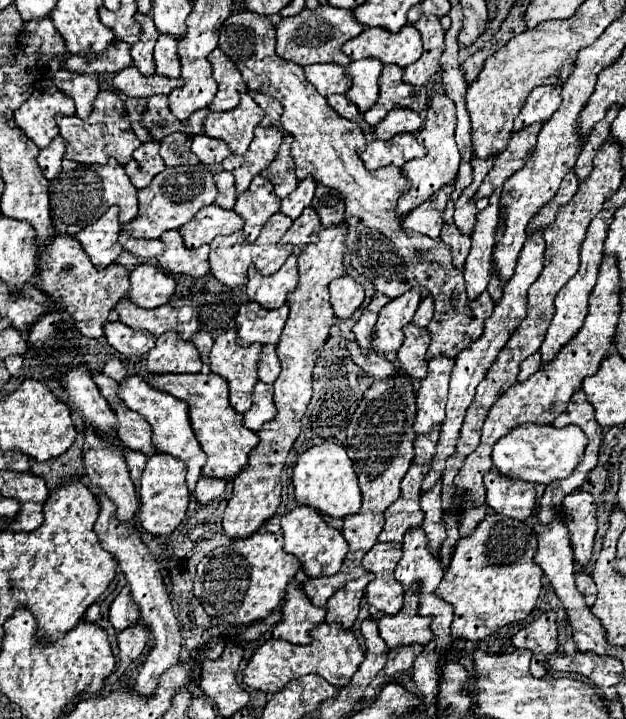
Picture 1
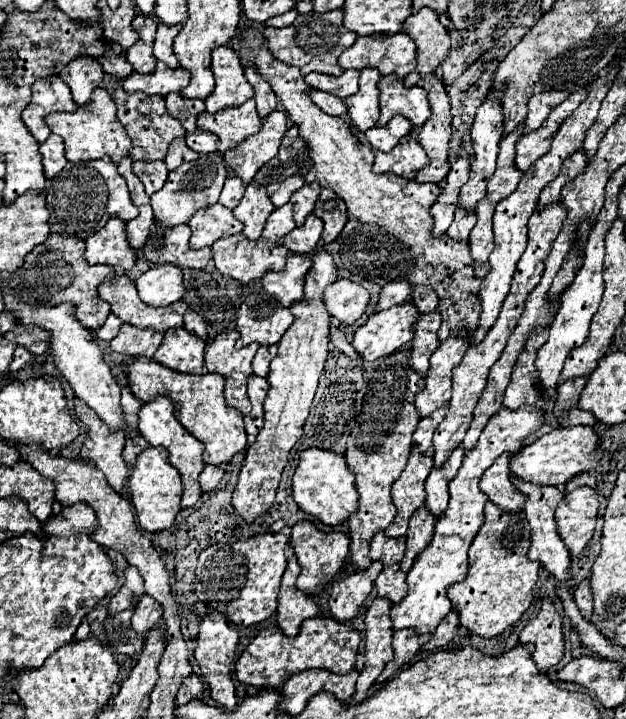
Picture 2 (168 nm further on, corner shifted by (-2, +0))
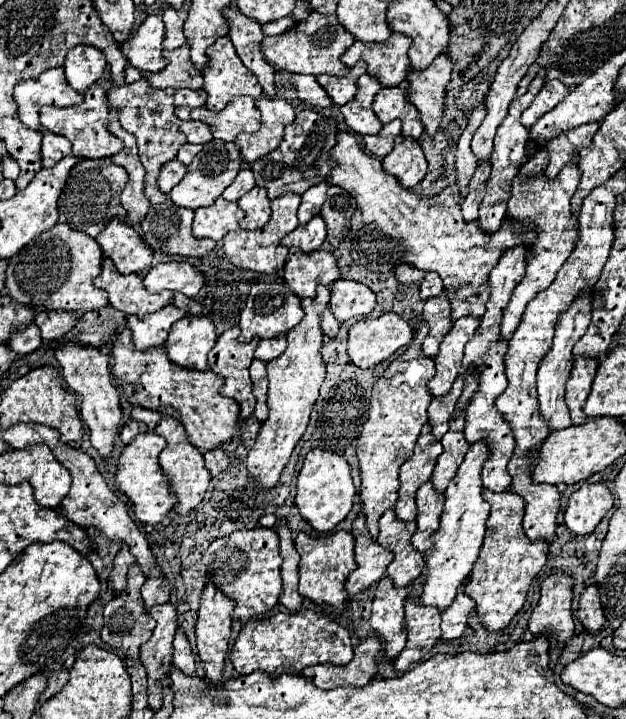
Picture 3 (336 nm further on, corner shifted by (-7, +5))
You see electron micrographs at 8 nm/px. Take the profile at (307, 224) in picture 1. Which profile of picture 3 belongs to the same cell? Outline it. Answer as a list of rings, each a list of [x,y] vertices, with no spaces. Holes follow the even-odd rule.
[[[317,215],[307,225],[299,225],[295,231],[291,231],[281,243],[287,249],[299,249],[303,253],[313,253],[315,249],[323,245],[325,235],[327,235],[325,221]]]

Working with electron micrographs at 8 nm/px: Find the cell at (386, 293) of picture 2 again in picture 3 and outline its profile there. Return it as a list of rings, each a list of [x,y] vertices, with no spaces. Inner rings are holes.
[[[399,265],[395,275],[401,285],[419,285],[425,279],[425,271],[419,271],[419,269],[413,269],[407,265]]]

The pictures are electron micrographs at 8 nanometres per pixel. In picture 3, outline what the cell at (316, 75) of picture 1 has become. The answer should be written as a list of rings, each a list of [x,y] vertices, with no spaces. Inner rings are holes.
[[[359,61],[349,75],[345,77],[331,77],[331,75],[317,75],[319,85],[327,91],[327,95],[331,97],[331,101],[335,105],[345,105],[347,101],[351,101],[355,97],[357,91],[357,79],[367,71],[367,63]]]

